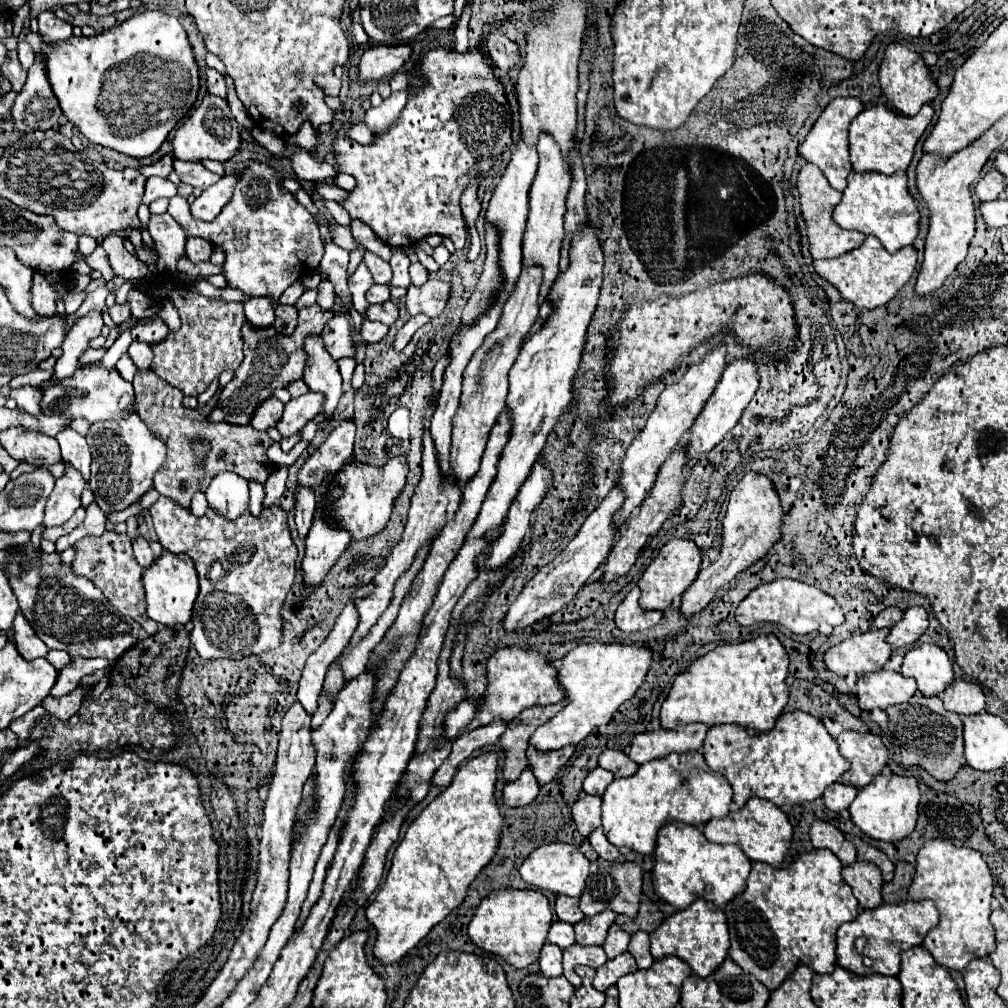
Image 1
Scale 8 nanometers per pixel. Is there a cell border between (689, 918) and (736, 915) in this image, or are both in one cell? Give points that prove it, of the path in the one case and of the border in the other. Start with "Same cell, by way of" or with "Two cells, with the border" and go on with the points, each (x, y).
Two cells, with the border (722, 909), (727, 919), (730, 934), (729, 957)

